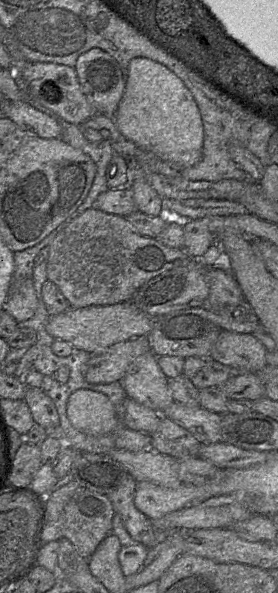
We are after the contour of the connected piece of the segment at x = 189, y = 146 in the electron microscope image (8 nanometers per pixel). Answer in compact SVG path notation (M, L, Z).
M144 58L130 61L122 97L113 116L117 130L138 148L180 168L194 165L202 155L203 125L197 105L183 82L163 65Z

